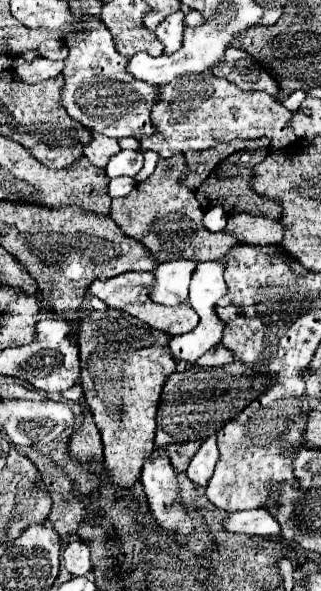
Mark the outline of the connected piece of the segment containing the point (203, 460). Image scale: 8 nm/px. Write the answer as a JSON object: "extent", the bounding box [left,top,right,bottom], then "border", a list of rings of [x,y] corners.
{"extent":[186,437,220,487],"border":[[[208,437],[202,443],[202,447],[198,449],[198,453],[194,455],[194,459],[190,461],[190,467],[186,471],[188,479],[194,481],[200,487],[206,487],[212,473],[214,473],[218,457],[220,457],[220,453],[218,453],[218,447],[216,447],[216,437]]]}

